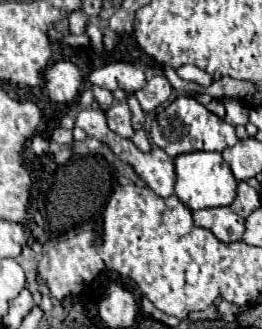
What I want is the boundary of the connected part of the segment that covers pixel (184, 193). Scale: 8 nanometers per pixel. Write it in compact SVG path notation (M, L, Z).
M219 152L181 154L175 158L175 174L175 194L189 210L231 206L239 188L239 180L231 174L231 168L227 166L227 162L223 162L223 156Z

